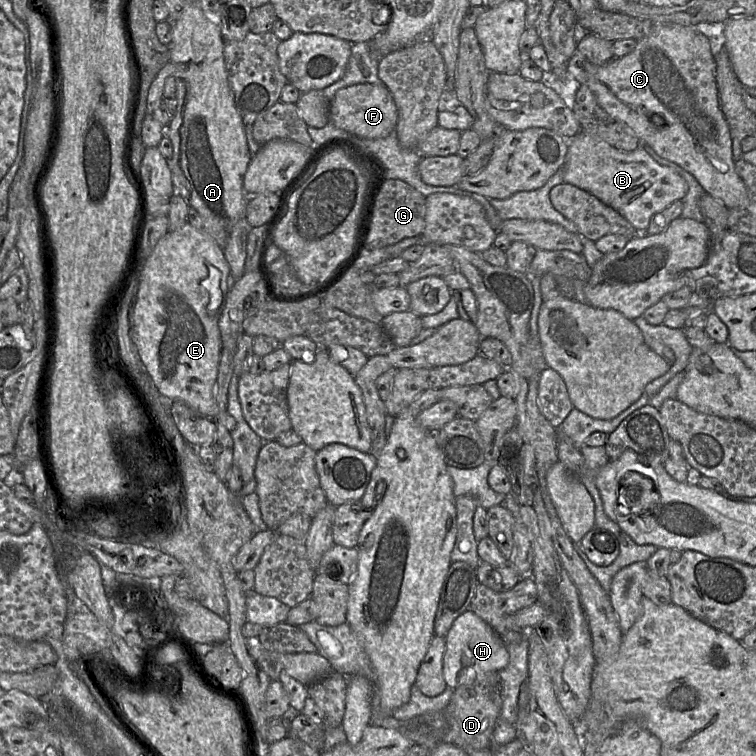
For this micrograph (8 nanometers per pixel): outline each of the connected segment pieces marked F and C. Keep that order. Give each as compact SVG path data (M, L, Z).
M355 84L336 91L329 101L329 121L357 137L378 139L396 130L398 110L391 92L384 84Z
M654 22L650 32L636 40L634 50L598 66L575 51L567 60L567 75L576 85L586 85L599 106L614 120L627 125L640 140L662 158L690 173L705 193L719 200L727 209L744 207L748 203L747 188L735 171L732 155L733 138L720 108L715 80L715 60L710 38L694 26Z

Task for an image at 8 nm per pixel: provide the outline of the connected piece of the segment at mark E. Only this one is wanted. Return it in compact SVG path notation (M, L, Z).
M188 222L180 229L166 233L138 272L139 287L131 338L139 356L160 393L171 400L183 401L209 418L215 418L219 413L215 401L215 382L222 349L218 321L228 293L227 279L230 274L223 249Z

